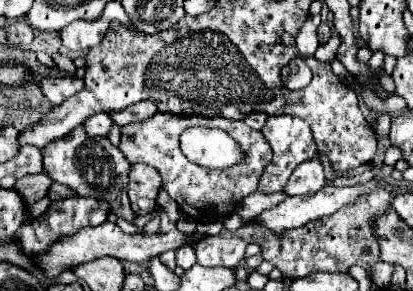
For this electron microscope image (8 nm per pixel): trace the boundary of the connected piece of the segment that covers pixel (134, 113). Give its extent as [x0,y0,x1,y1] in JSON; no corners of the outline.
[112,100,156,128]

